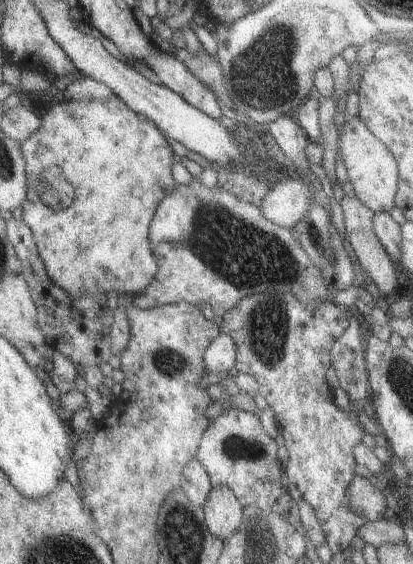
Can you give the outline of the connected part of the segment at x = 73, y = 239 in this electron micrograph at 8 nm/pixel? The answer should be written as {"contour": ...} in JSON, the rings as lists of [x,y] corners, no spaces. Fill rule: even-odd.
{"contour":[[[110,96],[106,100],[94,100],[94,98],[78,98],[78,100],[62,100],[62,102],[56,102],[42,118],[40,118],[40,124],[38,128],[20,142],[20,152],[22,152],[22,158],[24,158],[24,172],[26,172],[26,182],[28,182],[28,194],[26,194],[26,200],[22,202],[22,224],[32,232],[32,238],[34,238],[34,246],[36,246],[36,254],[38,258],[42,260],[44,264],[44,270],[46,274],[50,276],[50,280],[60,286],[62,290],[66,290],[70,296],[80,296],[82,290],[94,290],[94,292],[104,292],[108,294],[110,290],[116,290],[116,292],[126,292],[126,294],[134,294],[138,290],[142,290],[154,276],[154,272],[158,270],[158,262],[156,262],[156,256],[150,248],[150,242],[148,242],[148,230],[150,230],[150,222],[152,222],[152,216],[160,204],[160,200],[164,196],[168,196],[174,188],[176,188],[176,182],[172,178],[172,164],[174,164],[174,152],[172,152],[172,144],[168,142],[168,138],[156,128],[156,124],[152,124],[150,120],[146,120],[144,116],[132,112],[130,108],[124,106],[124,102],[120,102],[116,96]],[[56,166],[60,172],[56,176],[56,170],[54,170],[54,178],[50,180],[50,168]],[[50,186],[56,186],[56,192],[58,192],[58,200],[62,204],[60,210],[52,210],[48,206],[42,204],[42,194],[46,192],[46,188]]]}

